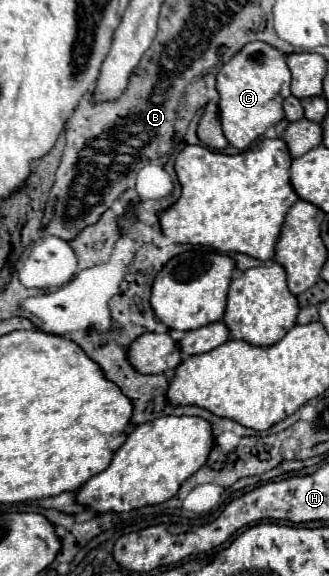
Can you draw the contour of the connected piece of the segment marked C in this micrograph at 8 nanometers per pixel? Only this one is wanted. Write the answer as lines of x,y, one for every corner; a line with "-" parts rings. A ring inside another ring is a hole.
263,41
247,43
221,67
217,73
219,121
231,147
247,149
259,135
265,133
267,127
277,125
283,119
281,103
291,95
289,83
291,71
287,67
287,57

